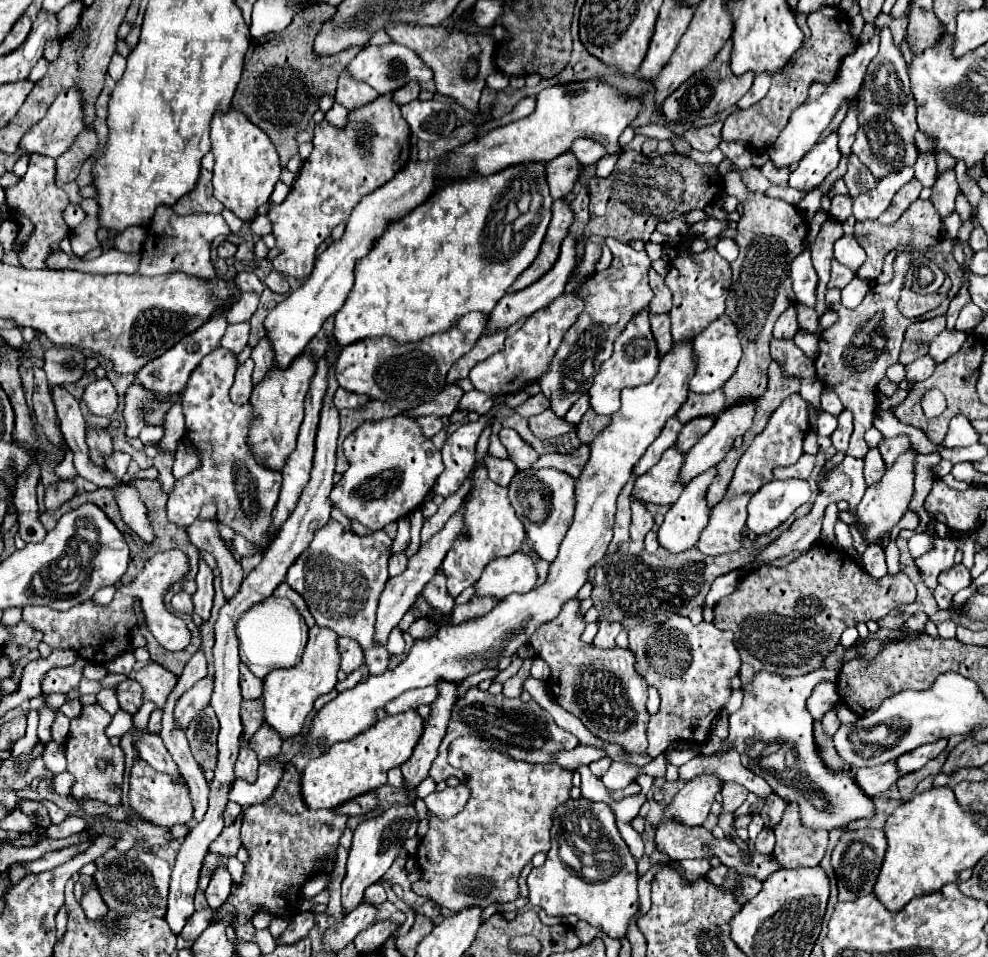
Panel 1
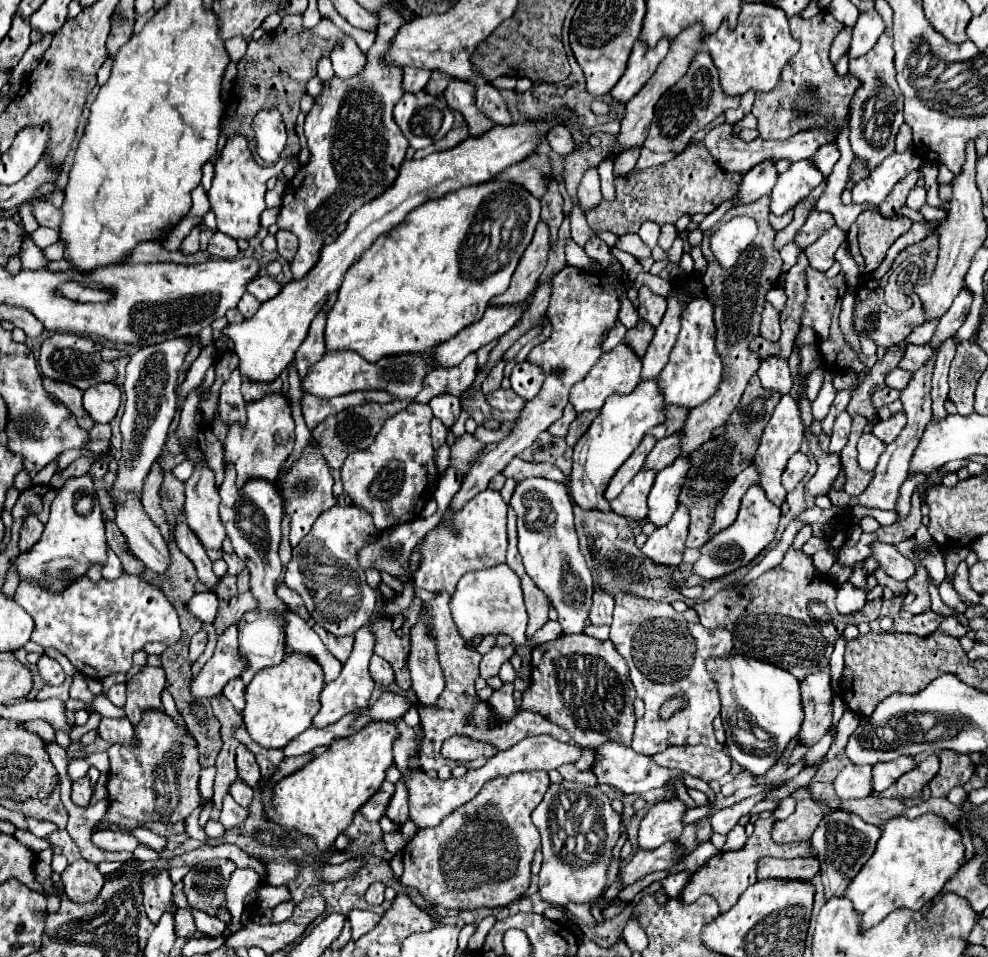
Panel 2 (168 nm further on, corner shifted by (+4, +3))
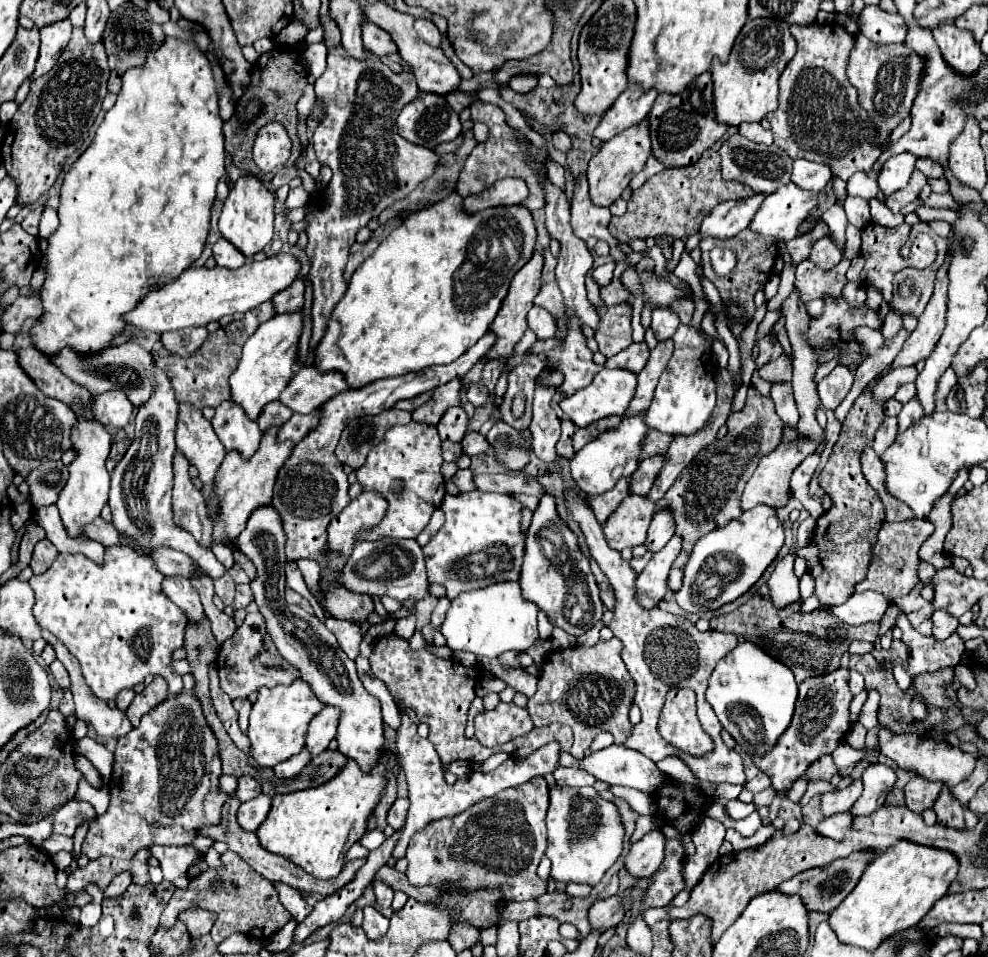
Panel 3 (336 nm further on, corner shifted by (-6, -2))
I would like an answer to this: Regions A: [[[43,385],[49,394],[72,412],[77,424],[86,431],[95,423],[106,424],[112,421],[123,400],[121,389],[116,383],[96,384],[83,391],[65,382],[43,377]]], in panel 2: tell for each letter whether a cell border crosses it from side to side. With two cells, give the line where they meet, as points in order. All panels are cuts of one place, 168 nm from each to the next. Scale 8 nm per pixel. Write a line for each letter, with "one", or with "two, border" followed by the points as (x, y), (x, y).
A: two, border (83, 391), (82, 405), (94, 423)

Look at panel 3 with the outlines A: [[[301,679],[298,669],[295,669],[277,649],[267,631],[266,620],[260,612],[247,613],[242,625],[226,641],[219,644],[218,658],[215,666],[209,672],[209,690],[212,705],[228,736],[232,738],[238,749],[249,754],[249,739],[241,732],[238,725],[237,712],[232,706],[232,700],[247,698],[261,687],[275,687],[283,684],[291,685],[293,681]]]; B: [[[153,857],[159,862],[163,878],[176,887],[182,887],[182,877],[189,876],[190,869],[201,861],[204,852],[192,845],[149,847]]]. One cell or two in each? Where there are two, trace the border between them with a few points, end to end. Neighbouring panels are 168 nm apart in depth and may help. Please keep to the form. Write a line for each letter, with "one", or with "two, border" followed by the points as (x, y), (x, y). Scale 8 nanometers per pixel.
A: two, border (214, 667), (217, 669), (219, 686), (233, 699)
B: one

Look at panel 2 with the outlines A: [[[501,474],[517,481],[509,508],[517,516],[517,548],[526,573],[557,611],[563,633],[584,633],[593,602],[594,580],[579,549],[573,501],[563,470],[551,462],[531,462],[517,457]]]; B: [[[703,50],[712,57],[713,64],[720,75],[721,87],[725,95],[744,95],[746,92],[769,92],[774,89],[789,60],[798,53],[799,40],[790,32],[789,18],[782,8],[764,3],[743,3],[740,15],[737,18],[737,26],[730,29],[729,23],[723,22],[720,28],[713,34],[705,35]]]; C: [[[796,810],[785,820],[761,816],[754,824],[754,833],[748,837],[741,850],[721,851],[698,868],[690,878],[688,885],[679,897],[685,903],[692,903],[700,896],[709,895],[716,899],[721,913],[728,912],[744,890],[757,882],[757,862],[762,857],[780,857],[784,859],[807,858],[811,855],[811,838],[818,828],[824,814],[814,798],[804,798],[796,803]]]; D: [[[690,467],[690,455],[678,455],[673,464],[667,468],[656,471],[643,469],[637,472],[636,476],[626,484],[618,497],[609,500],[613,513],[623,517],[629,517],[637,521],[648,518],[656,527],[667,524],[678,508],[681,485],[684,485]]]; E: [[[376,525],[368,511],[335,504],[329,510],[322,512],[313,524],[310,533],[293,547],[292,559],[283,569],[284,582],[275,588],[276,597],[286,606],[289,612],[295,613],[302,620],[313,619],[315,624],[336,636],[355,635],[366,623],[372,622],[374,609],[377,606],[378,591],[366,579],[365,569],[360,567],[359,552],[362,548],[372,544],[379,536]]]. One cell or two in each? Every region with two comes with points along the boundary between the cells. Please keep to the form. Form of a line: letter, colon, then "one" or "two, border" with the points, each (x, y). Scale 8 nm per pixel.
A: two, border (517, 481), (531, 476), (542, 476), (556, 481), (567, 482)
B: one
C: two, border (775, 821), (771, 827), (770, 836), (777, 843), (793, 843), (804, 840), (809, 842)
D: two, border (657, 472), (646, 499), (648, 507), (647, 517)
E: two, border (283, 583), (297, 593), (311, 618)

